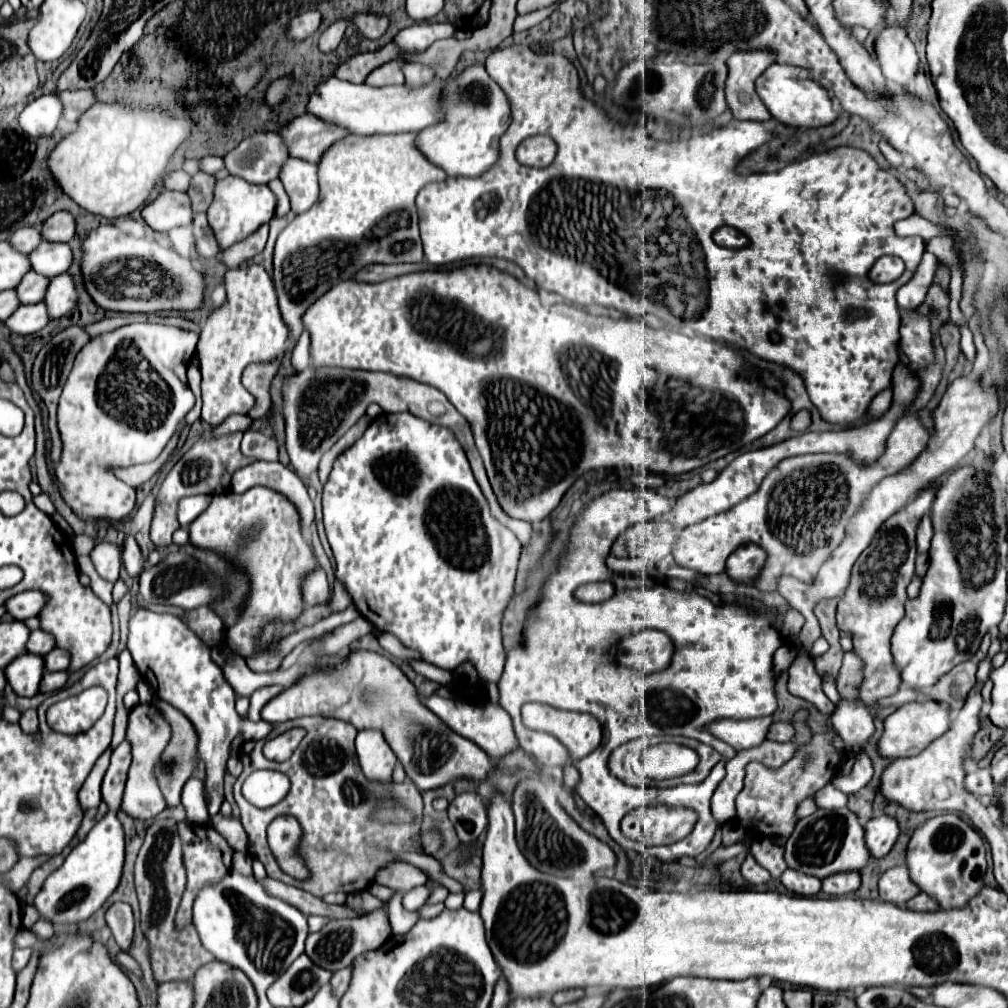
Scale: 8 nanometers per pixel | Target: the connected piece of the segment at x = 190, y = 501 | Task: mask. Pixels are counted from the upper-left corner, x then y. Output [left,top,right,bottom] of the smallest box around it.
[178,495,212,527]

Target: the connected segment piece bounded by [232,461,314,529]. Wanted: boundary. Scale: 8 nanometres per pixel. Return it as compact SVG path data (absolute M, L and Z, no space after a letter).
M256 461L236 471L232 477L232 491L244 493L252 487L268 487L280 495L284 495L300 515L300 527L306 529L314 523L314 505L306 493L306 485L300 477L282 463Z

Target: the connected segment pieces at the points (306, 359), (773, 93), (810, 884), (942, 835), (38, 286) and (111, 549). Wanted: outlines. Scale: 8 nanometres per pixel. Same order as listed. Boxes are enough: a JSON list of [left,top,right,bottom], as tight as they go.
[[291,330,311,373],[756,63,837,129],[780,869,820,895],[906,813,986,909],[16,271,48,305],[90,543,122,583]]

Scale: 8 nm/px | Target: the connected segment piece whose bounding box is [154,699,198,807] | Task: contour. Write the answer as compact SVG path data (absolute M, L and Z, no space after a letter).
M158 699L154 703L164 713L166 721L172 725L172 741L164 749L164 757L156 767L156 779L166 805L174 807L180 805L180 789L184 781L192 777L192 771L196 769L198 735L192 723L178 709L172 709L168 703Z

